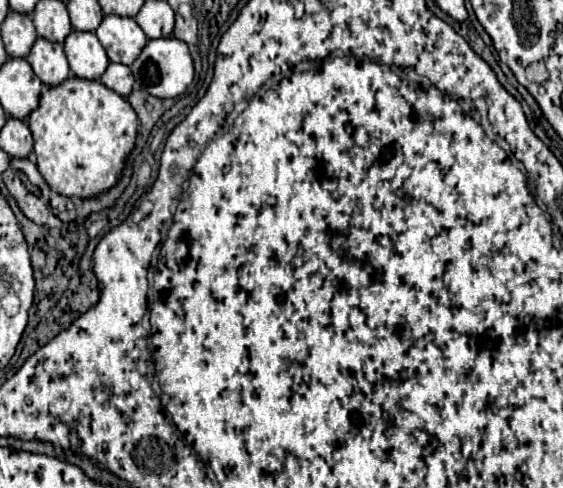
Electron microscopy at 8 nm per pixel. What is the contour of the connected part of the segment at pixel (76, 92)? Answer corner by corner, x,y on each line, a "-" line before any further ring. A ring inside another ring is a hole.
68,77
62,85
42,93
28,127
34,137
36,165
50,189
84,199
104,193
120,181
126,159
136,145
138,117
124,97
100,81

